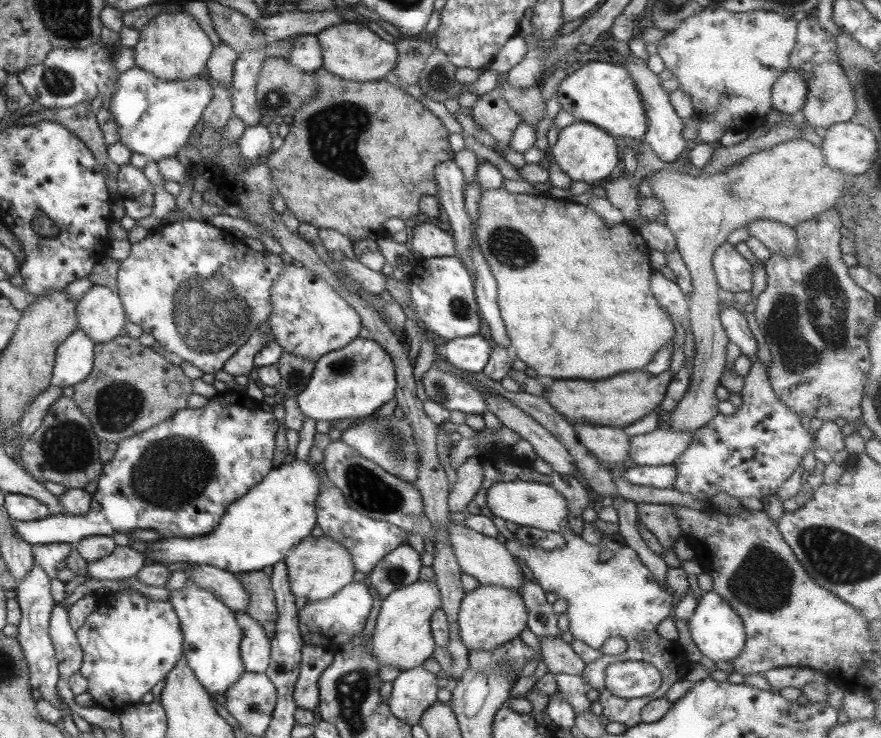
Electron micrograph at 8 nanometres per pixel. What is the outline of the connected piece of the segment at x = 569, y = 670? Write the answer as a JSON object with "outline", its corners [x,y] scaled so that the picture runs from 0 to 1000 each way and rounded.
{"outline":[[[614,863],[615,897],[623,912],[659,915],[664,900],[648,882],[645,873],[635,863]]]}

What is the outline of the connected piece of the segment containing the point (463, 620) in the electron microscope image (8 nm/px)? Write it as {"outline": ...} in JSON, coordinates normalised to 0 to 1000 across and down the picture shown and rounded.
{"outline":[[[544,794],[527,805],[519,835],[520,859],[531,883],[557,881],[582,869],[596,851],[598,829],[587,802],[569,794]]]}

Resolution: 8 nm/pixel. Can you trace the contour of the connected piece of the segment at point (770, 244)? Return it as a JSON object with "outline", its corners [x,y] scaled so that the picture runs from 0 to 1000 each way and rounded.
{"outline":[[[855,297],[847,306],[850,318],[859,324],[877,346],[897,350],[904,339],[900,308],[873,297]]]}

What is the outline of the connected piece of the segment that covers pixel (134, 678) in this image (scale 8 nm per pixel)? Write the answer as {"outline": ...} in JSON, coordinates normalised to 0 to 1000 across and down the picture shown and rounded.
{"outline":[[[150,798],[110,808],[107,828],[85,859],[93,882],[89,911],[99,921],[98,938],[107,949],[107,955],[128,967],[134,967],[146,955],[157,954],[160,943],[169,939],[207,892],[207,858],[195,820],[191,814],[169,813]]]}

